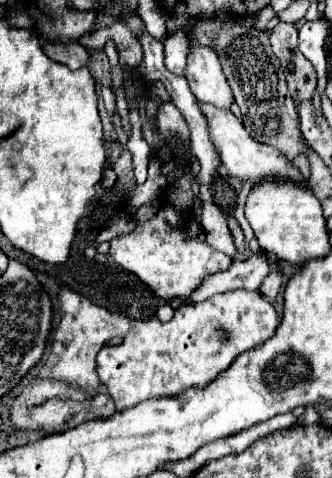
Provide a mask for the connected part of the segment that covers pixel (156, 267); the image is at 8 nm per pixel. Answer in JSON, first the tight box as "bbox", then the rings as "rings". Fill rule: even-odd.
{"bbox":[110,203,232,301],"rings":[[[166,203],[150,221],[136,223],[132,233],[118,235],[110,241],[110,255],[114,261],[126,271],[138,275],[160,299],[180,297],[188,301],[190,293],[204,281],[206,275],[226,271],[232,265],[228,255],[214,251],[202,237],[186,239],[184,221],[184,215]]]}

